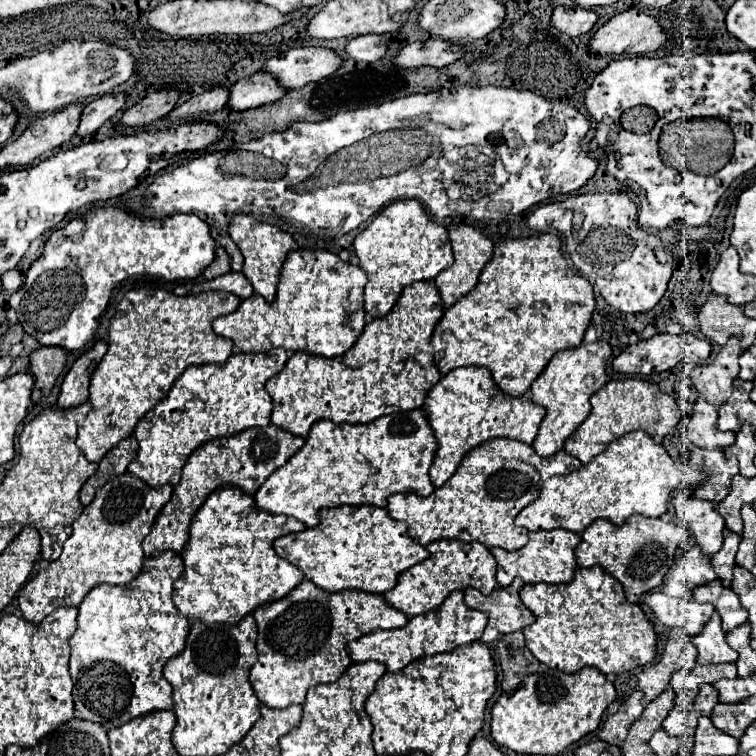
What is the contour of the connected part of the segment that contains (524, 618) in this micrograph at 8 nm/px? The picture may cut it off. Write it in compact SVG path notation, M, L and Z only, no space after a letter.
M513 580L507 588L497 586L489 596L483 596L479 590L465 590L465 604L475 610L483 610L489 614L489 626L495 626L501 634L509 634L515 630L523 630L533 624L533 612L521 602L519 590L523 588L523 580Z

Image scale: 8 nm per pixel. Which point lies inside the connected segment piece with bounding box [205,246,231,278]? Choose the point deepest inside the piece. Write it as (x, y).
(221, 264)

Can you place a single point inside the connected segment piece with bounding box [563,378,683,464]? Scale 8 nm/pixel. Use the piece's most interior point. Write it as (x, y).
(621, 406)

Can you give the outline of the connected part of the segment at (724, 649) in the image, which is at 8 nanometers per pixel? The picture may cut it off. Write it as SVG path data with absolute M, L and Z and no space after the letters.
M717 612L711 616L705 628L693 638L693 644L699 654L699 664L723 664L737 660L737 652L731 650L725 642L725 632L721 630L721 618L717 616Z

